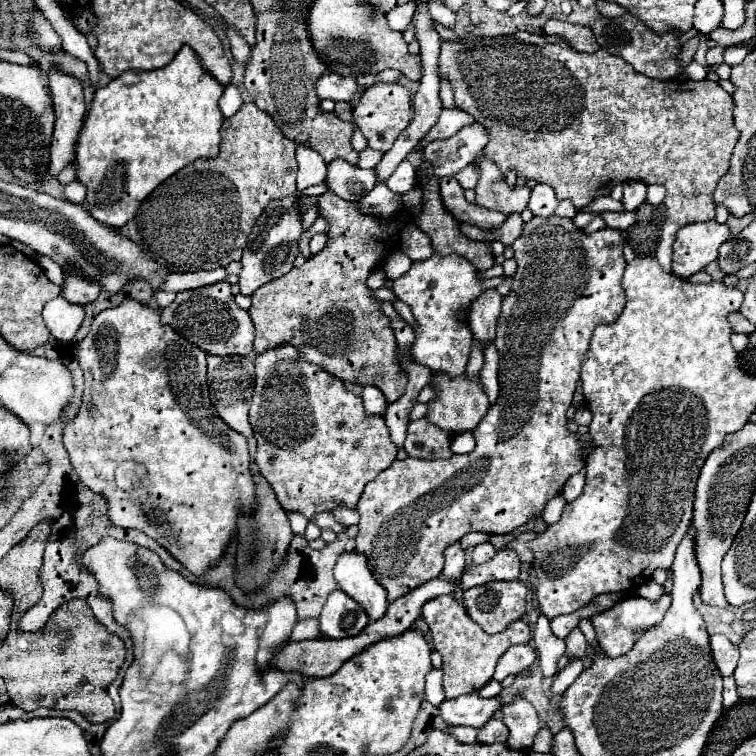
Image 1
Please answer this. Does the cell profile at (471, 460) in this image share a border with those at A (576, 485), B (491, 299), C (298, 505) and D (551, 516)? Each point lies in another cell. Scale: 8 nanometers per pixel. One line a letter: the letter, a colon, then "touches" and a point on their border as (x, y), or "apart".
A: touches (569, 478)
B: touches (497, 319)
C: touches (372, 480)
D: touches (547, 503)

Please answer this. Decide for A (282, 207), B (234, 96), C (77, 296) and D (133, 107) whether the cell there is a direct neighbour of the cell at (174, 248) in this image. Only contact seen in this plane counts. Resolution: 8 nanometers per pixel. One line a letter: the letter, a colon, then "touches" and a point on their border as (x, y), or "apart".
A: touches (259, 216)
B: touches (236, 111)
C: apart
D: touches (186, 166)

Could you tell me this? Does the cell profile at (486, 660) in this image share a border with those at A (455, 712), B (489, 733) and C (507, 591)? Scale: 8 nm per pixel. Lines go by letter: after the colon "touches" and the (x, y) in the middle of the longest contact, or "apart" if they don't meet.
A: touches (462, 694)
B: apart
C: touches (481, 627)

